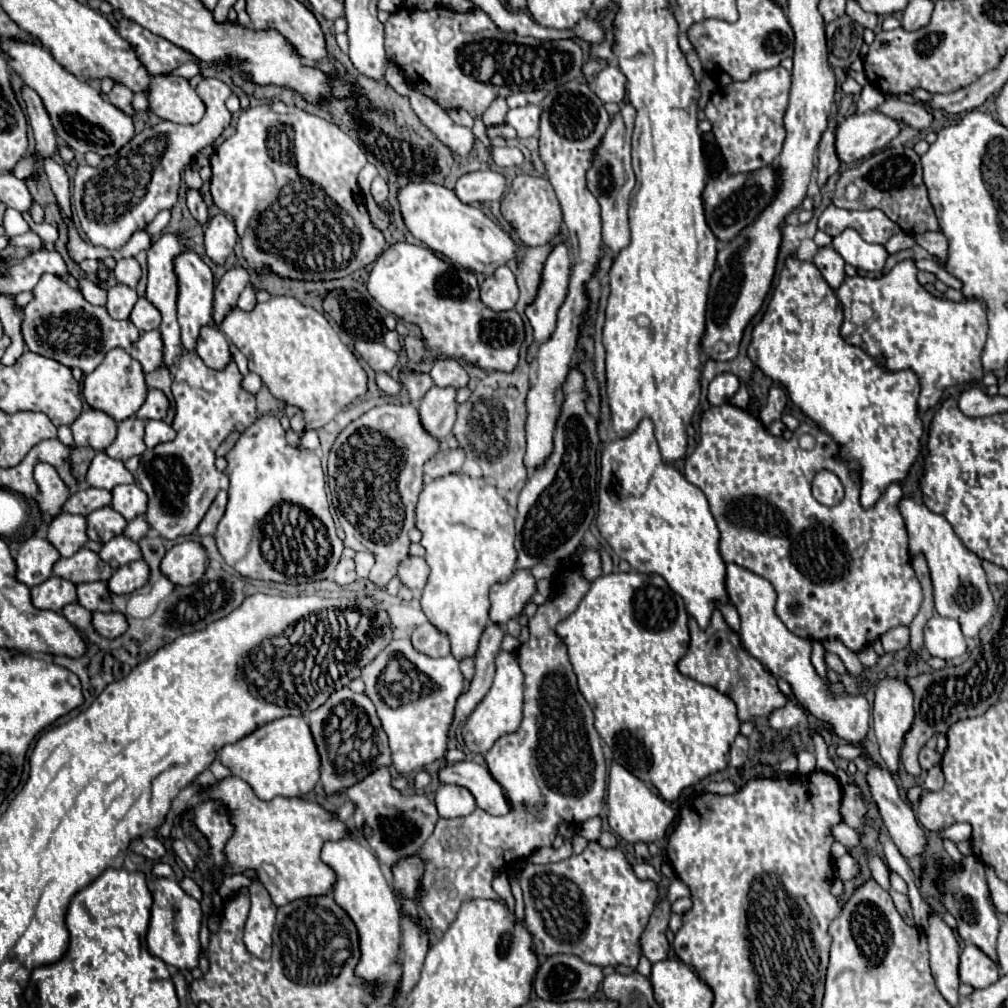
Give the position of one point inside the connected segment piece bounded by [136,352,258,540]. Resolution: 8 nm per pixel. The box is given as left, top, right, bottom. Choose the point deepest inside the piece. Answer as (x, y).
(180, 477)

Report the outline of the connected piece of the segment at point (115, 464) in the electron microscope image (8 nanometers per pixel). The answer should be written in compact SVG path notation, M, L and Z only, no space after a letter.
M96 452L86 474L86 482L94 488L112 490L118 484L134 484L136 476L124 466L124 462L110 458L106 452Z

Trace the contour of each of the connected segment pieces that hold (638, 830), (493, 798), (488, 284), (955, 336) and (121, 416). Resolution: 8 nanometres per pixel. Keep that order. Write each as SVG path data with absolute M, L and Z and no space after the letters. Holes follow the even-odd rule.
M612 764L610 768L610 780L608 780L608 824L612 832L616 832L622 840L628 844L650 844L656 840L662 840L666 834L666 828L674 820L676 812L670 808L666 800L656 796L642 780L638 780L634 774L630 774L626 768Z
M462 760L456 764L446 764L438 770L438 780L442 784L464 786L474 796L476 806L494 816L502 816L506 814L506 810L510 810L510 806L506 806L502 788L498 786L498 782L494 782L494 778L490 778L486 766L478 762Z
M500 266L494 276L486 278L480 286L480 298L494 312L512 310L518 300L518 286L512 270L508 266Z
M902 260L888 274L876 280L874 278L846 278L840 290L836 292L836 296L844 306L844 324L840 330L842 338L852 346L860 346L870 356L884 356L888 368L892 370L912 368L920 376L920 384L922 384L918 406L920 410L929 410L940 402L944 391L950 386L982 380L984 372L980 364L980 352L986 342L988 324L986 324L986 312L978 300L950 302L950 300L934 298L918 284L916 274L918 274L918 268L914 260ZM854 300L868 304L874 310L874 316L862 326L852 324L850 320L850 306Z
M114 348L106 354L102 364L84 378L84 390L82 390L86 402L90 408L100 410L114 418L116 422L122 422L126 418L132 418L140 406L146 402L148 386L144 380L144 370L138 360L134 360L126 350Z

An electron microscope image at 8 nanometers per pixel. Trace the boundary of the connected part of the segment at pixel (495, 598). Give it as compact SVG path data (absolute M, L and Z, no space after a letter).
M518 570L508 582L496 584L490 590L490 620L506 624L510 618L522 614L524 606L536 594L536 578L528 570Z

